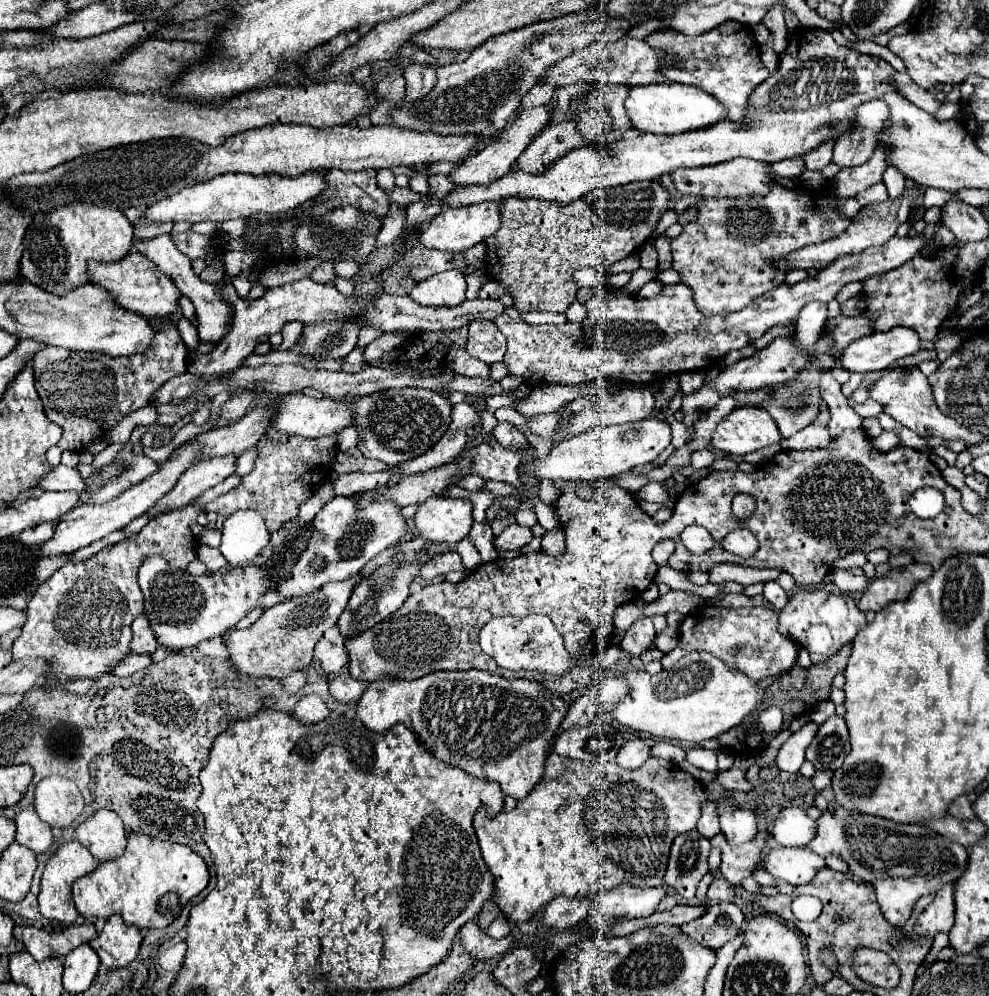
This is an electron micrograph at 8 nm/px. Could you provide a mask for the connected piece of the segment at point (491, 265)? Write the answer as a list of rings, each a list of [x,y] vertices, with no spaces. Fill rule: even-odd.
[[[652,180],[592,190],[568,206],[506,198],[500,204],[500,228],[486,238],[486,272],[508,290],[520,314],[532,310],[566,312],[578,292],[572,274],[586,266],[608,270],[626,258],[628,250],[634,254],[652,238],[670,200],[668,190]]]

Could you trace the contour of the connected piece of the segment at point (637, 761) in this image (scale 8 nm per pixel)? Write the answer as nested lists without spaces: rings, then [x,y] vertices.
[[[634,738],[634,740],[628,740],[628,742],[620,748],[620,752],[618,752],[618,756],[616,756],[616,762],[618,762],[618,766],[622,766],[622,768],[634,770],[634,768],[642,766],[642,764],[652,756],[650,752],[652,752],[650,742],[642,740],[642,738]]]

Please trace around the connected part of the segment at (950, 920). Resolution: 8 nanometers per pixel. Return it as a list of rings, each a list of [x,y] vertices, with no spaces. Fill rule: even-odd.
[[[954,882],[944,884],[934,902],[918,916],[914,934],[934,938],[938,932],[946,932],[954,926]]]

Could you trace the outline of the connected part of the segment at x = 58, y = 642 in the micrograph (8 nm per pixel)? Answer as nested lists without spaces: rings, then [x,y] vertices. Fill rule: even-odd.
[[[192,502],[180,510],[160,514],[152,518],[138,534],[134,534],[128,540],[122,540],[118,544],[106,546],[92,558],[78,562],[78,564],[64,564],[58,568],[46,582],[40,584],[32,600],[28,602],[26,608],[26,624],[22,628],[20,638],[16,638],[12,646],[12,660],[22,660],[22,658],[44,658],[48,662],[46,674],[44,674],[44,684],[54,686],[54,684],[64,684],[68,680],[78,680],[78,678],[98,678],[106,674],[116,662],[120,662],[124,656],[128,656],[128,646],[130,646],[130,624],[132,620],[144,612],[142,604],[142,592],[138,586],[138,568],[140,562],[148,556],[164,556],[172,566],[176,568],[186,568],[192,560],[196,560],[196,548],[198,540],[190,530],[190,524],[196,522],[196,518],[202,514],[202,508]]]

